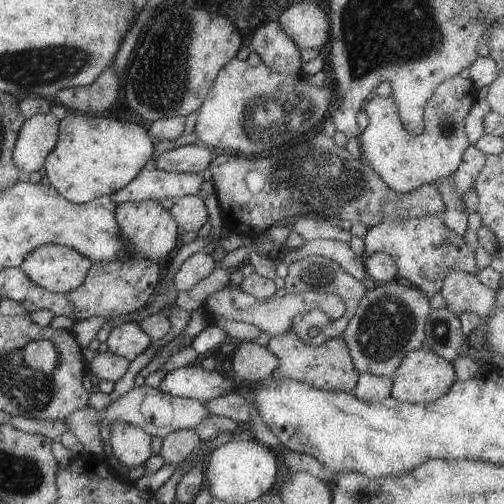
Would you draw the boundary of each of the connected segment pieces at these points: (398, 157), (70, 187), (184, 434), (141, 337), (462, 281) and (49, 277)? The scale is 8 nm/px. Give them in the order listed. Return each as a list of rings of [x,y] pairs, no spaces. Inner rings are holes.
[[[458,74],[441,82],[433,90],[431,98],[423,106],[424,130],[419,135],[408,134],[405,131],[403,124],[399,120],[397,108],[392,96],[386,98],[373,96],[363,106],[363,110],[369,119],[369,124],[359,134],[358,140],[363,161],[375,170],[375,173],[390,190],[398,194],[407,194],[407,192],[411,192],[411,190],[415,190],[419,186],[437,182],[437,178],[451,176],[457,170],[459,164],[461,164],[463,152],[469,146],[464,130],[464,120],[476,100],[476,95],[477,93],[470,80],[465,80],[458,76]]]
[[[67,111],[67,116],[59,120],[57,144],[44,161],[47,180],[63,199],[76,204],[90,202],[99,196],[113,195],[139,174],[152,155],[152,144],[145,127],[139,124],[113,120],[107,113],[99,116]]]
[[[182,429],[171,432],[162,438],[163,443],[159,455],[165,464],[176,467],[183,460],[195,454],[200,441],[194,429]]]
[[[123,323],[111,328],[106,340],[108,352],[132,362],[152,344],[151,338],[137,323]]]
[[[464,271],[451,272],[445,276],[439,292],[446,308],[455,315],[473,312],[484,320],[495,306],[495,290],[483,286],[475,275]]]
[[[45,244],[21,262],[23,274],[47,292],[68,294],[80,286],[92,264],[85,256],[61,245]]]

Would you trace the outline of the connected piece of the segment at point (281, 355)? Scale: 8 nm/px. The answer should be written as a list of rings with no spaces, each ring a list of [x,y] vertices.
[[[289,329],[281,336],[271,337],[266,348],[278,359],[277,369],[271,374],[273,380],[295,380],[305,382],[317,390],[333,390],[347,394],[351,394],[355,389],[358,373],[353,368],[347,346],[340,337],[328,339],[318,346],[308,346]]]

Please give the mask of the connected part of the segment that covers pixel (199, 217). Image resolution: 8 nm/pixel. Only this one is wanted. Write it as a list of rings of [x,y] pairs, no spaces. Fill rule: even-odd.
[[[196,195],[176,198],[168,210],[173,220],[183,232],[197,233],[207,221],[207,211],[203,200]]]

